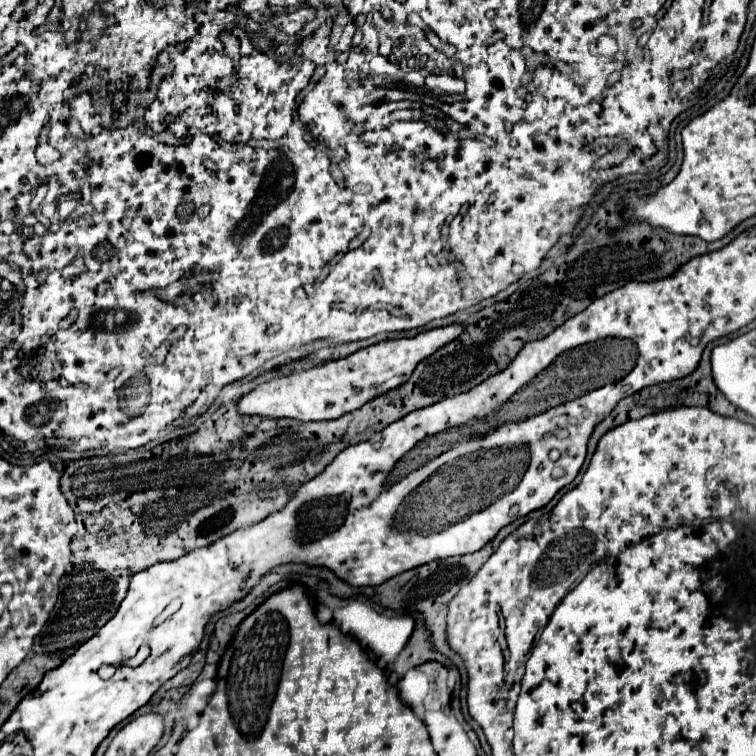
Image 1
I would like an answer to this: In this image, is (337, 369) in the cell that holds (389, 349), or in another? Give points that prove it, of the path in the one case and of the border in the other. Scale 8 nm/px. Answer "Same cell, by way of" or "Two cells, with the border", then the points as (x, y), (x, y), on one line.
Same cell, by way of (351, 376)

